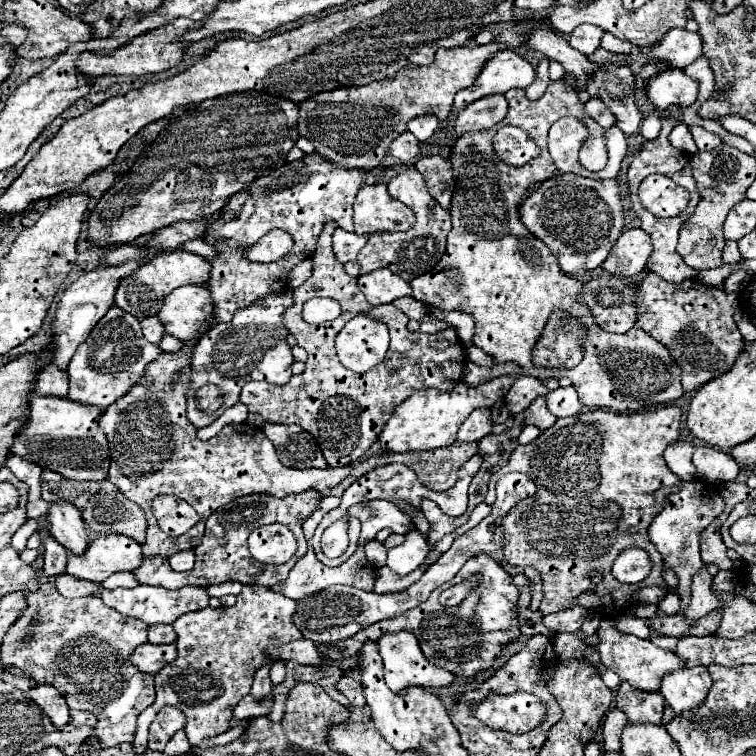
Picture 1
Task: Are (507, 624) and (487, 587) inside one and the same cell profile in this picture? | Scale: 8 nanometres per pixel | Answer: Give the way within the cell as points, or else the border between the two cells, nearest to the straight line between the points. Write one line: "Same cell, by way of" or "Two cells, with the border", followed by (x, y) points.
Same cell, by way of (494, 606)

